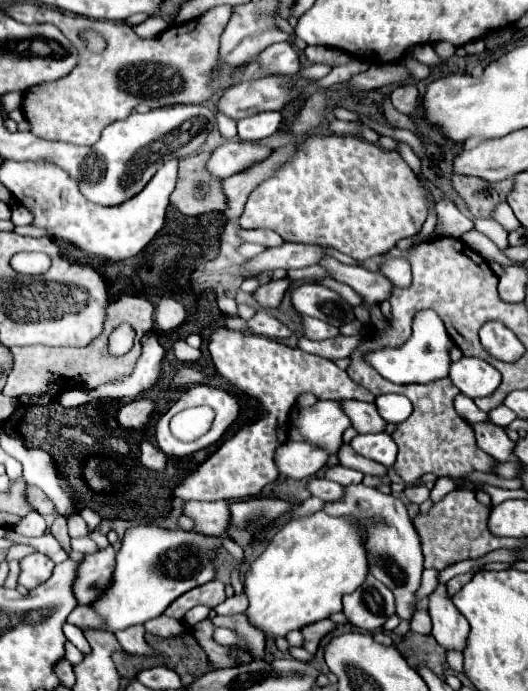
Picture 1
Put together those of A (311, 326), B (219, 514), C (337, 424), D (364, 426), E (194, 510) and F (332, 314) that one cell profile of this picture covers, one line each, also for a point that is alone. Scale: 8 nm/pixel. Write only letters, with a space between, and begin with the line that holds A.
A
B E
C
D
F

